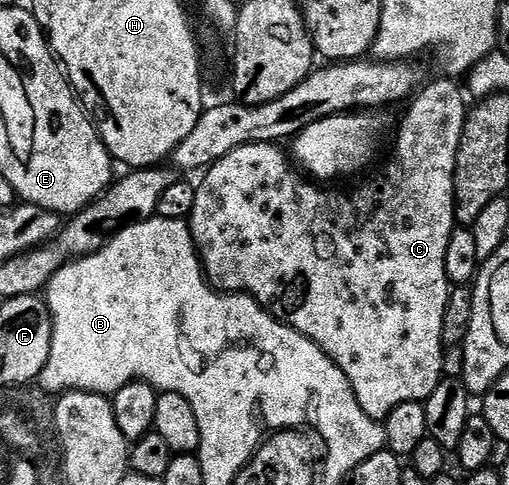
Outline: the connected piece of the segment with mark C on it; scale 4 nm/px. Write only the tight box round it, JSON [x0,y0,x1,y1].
[190,79,470,422]

